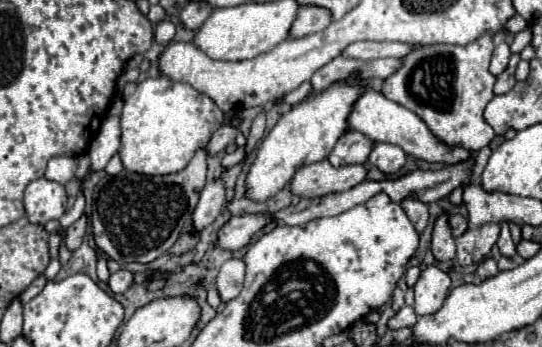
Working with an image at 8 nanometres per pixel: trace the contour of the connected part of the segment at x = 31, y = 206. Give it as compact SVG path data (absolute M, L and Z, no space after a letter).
M45 177L35 179L25 189L25 215L31 223L47 223L49 219L59 219L67 209L65 187L57 181Z

